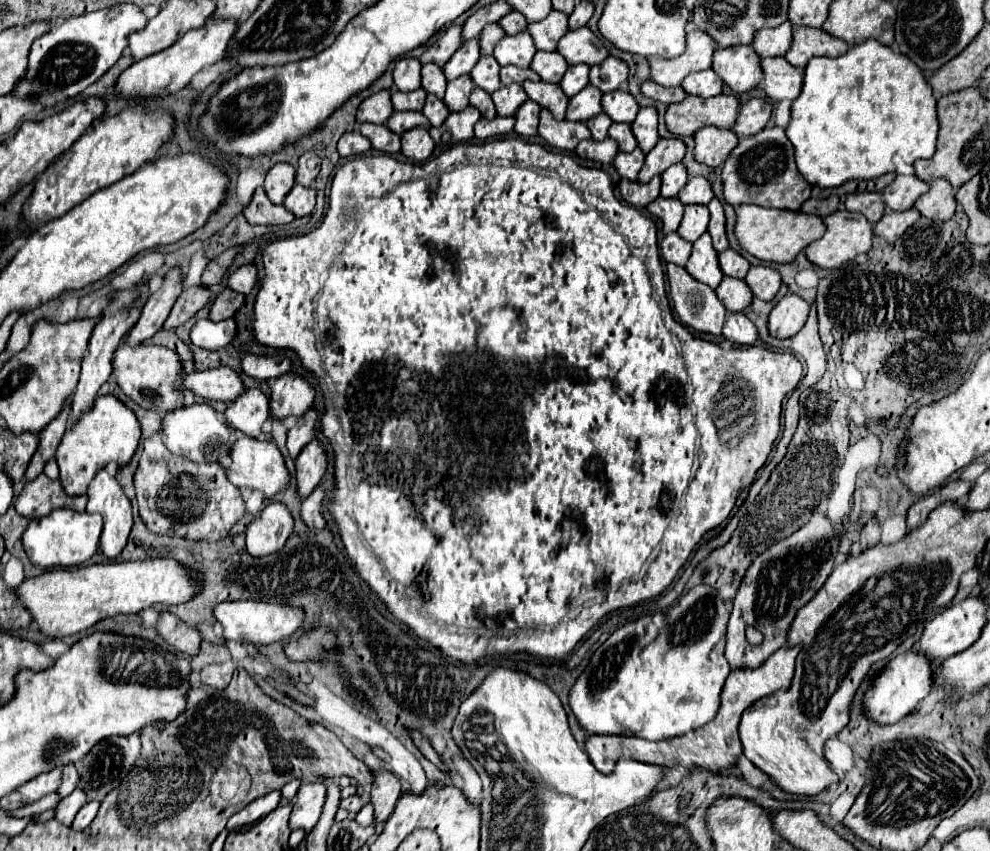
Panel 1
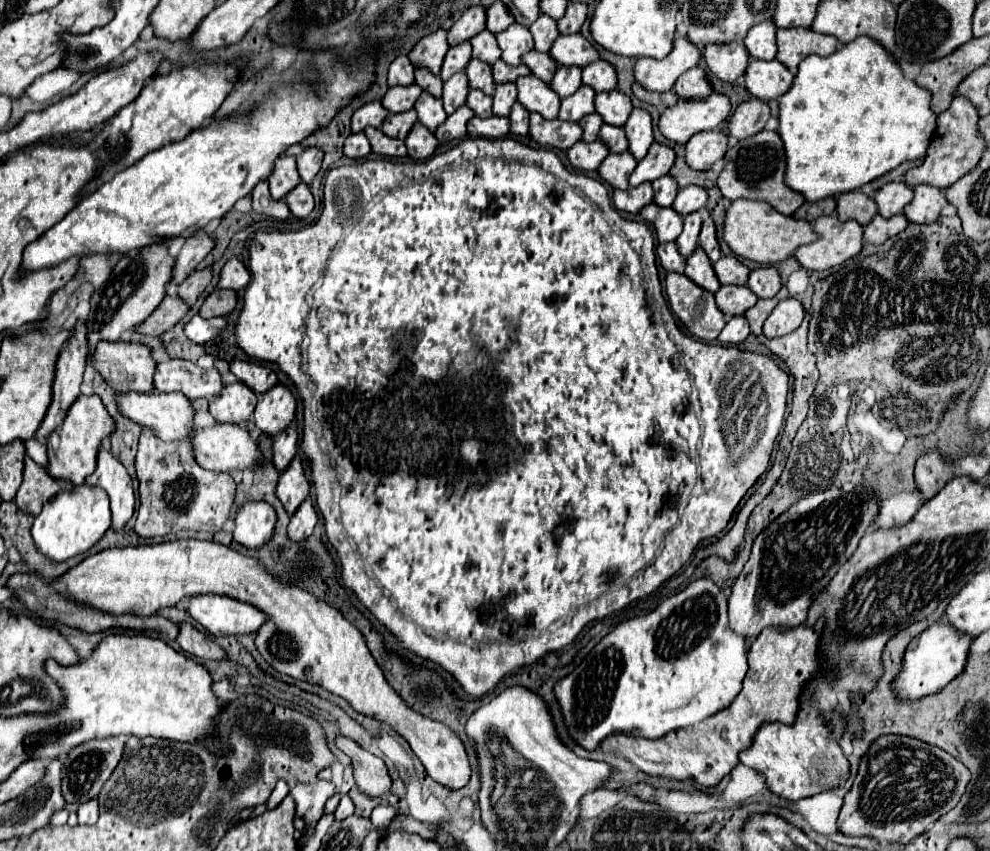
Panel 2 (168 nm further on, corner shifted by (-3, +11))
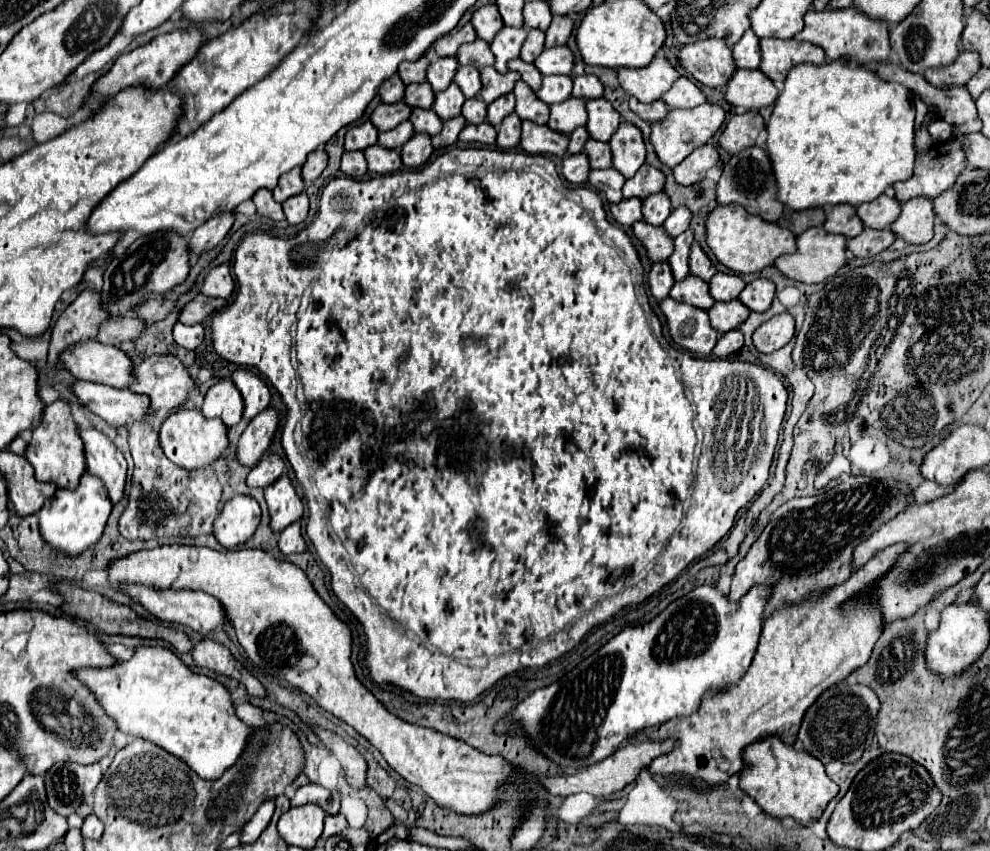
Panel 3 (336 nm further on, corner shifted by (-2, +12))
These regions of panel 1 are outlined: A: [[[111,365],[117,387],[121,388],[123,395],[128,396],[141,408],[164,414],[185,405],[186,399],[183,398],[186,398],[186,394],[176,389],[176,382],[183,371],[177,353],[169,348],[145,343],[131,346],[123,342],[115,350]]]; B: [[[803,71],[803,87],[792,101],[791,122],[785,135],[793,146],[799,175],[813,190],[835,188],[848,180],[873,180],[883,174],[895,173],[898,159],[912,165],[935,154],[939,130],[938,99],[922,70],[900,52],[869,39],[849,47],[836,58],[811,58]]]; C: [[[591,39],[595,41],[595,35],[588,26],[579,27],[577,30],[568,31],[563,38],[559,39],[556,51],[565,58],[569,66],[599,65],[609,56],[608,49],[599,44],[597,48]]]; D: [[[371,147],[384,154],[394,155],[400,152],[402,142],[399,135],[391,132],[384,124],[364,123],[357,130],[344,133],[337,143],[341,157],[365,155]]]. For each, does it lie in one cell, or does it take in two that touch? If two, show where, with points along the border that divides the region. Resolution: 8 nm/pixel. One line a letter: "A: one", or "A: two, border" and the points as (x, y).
A: one
B: one
C: one
D: two, border (356, 130), (365, 137), (372, 146)

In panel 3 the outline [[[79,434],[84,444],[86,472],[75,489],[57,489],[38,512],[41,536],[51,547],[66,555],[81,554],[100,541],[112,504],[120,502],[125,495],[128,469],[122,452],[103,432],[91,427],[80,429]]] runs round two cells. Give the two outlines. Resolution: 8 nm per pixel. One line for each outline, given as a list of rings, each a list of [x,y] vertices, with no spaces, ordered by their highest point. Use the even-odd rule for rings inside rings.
[[[95,427],[79,430],[84,444],[86,471],[102,480],[111,503],[117,504],[124,497],[127,461],[103,432]]]
[[[86,471],[75,489],[57,489],[55,495],[43,503],[38,512],[40,534],[51,547],[66,555],[81,554],[100,541],[111,509],[111,499],[102,480]]]

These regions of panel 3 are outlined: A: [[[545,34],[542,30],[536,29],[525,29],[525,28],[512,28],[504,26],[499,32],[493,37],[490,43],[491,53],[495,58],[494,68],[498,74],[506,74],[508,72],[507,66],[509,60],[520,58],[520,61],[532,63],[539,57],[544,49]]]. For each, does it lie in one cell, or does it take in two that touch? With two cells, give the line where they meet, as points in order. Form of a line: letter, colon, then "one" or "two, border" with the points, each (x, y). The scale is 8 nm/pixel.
A: two, border (528, 30), (520, 47), (518, 57)

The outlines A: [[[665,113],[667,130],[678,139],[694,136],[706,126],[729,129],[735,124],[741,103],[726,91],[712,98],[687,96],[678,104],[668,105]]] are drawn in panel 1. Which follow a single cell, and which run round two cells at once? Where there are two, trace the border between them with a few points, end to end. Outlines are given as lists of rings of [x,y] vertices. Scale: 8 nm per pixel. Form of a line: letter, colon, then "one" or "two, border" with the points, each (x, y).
A: one

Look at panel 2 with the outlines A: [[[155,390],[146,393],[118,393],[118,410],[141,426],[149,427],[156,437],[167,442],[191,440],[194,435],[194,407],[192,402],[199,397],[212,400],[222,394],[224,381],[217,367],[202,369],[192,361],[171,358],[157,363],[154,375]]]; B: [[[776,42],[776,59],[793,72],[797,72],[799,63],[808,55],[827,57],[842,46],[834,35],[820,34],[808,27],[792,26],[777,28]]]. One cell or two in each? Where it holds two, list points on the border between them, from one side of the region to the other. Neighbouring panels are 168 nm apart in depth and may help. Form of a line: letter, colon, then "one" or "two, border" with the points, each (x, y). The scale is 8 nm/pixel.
A: two, border (155, 390), (162, 392), (178, 390), (192, 401)
B: one

